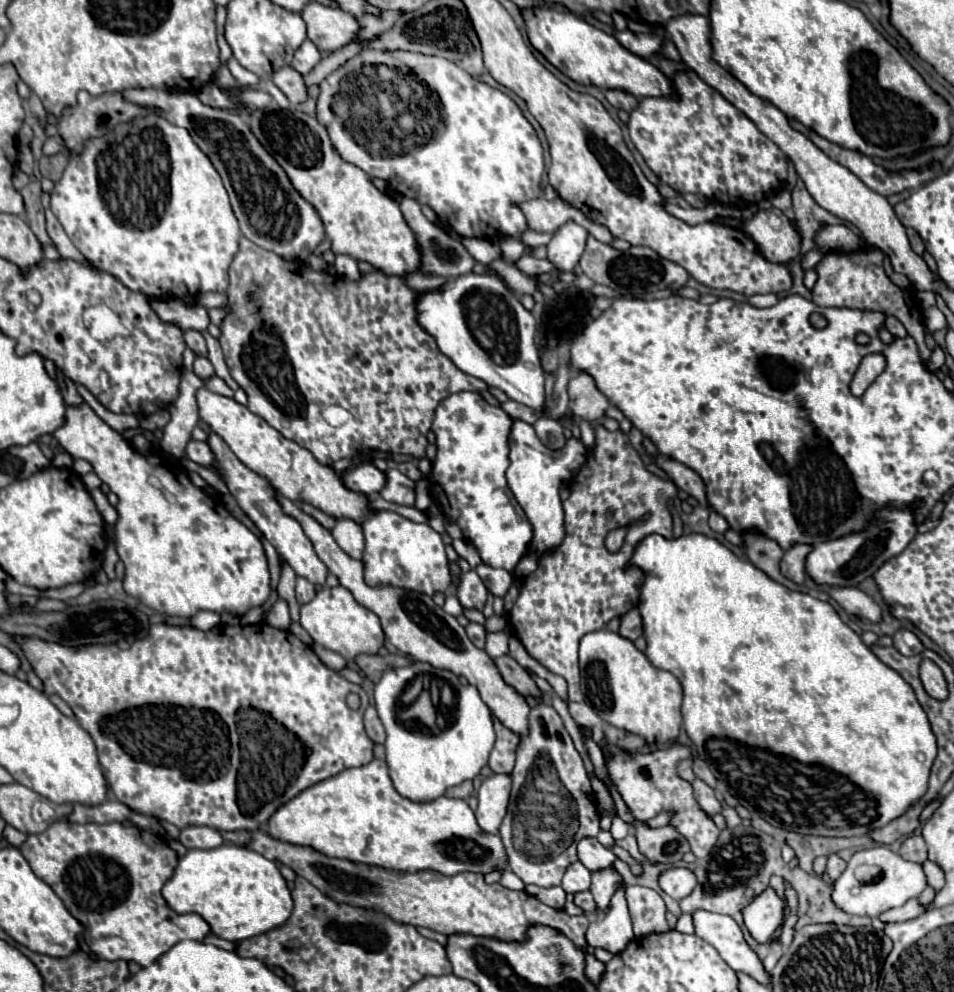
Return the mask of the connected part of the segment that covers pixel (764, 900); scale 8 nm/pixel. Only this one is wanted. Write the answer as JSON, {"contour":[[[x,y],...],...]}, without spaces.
{"contour":[[[766,888],[762,894],[754,896],[746,910],[742,910],[744,926],[758,944],[770,944],[774,940],[776,928],[784,924],[784,906],[786,902],[776,890]]]}

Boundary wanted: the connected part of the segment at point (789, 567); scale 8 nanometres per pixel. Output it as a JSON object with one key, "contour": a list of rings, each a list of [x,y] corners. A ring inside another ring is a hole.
{"contour":[[[798,544],[798,546],[792,546],[790,550],[784,552],[784,558],[780,562],[780,570],[782,574],[792,580],[794,584],[802,586],[804,580],[806,580],[806,572],[804,572],[804,560],[806,560],[806,554],[808,554],[810,546],[806,544]]]}

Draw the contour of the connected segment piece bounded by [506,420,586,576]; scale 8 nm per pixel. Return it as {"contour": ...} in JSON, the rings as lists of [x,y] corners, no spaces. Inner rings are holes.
{"contour":[[[512,420],[512,428],[508,434],[508,450],[510,450],[508,454],[510,466],[506,470],[508,488],[512,490],[514,498],[518,500],[518,504],[522,506],[522,510],[526,512],[528,520],[534,526],[532,552],[524,556],[516,566],[518,576],[528,576],[530,572],[536,570],[538,558],[544,552],[558,548],[564,538],[564,512],[562,512],[558,490],[560,490],[560,484],[564,480],[570,480],[574,476],[574,470],[586,462],[586,446],[582,444],[580,438],[570,438],[564,448],[550,450],[538,440],[532,424],[522,420]]]}

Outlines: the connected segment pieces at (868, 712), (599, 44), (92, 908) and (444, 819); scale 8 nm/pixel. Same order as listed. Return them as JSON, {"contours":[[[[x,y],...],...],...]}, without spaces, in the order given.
{"contours":[[[[652,534],[636,546],[630,562],[642,568],[646,576],[646,582],[640,588],[638,606],[644,620],[644,638],[648,642],[646,656],[656,668],[668,670],[680,680],[684,694],[681,706],[684,728],[698,750],[698,758],[708,762],[714,776],[726,784],[726,790],[744,808],[748,808],[752,816],[760,816],[772,826],[794,830],[798,834],[852,838],[886,826],[894,818],[900,818],[918,798],[922,798],[928,788],[932,762],[936,758],[936,738],[930,730],[926,712],[918,704],[910,684],[896,670],[880,662],[862,638],[840,620],[838,612],[828,602],[774,582],[748,560],[740,560],[718,540],[704,534],[688,534],[678,540],[666,540]]],[[[526,8],[524,12],[526,32],[530,38],[530,44],[562,74],[572,78],[578,84],[584,86],[598,86],[602,90],[616,88],[634,94],[636,98],[654,96],[660,98],[662,94],[674,94],[670,90],[670,78],[660,72],[654,64],[648,60],[628,52],[614,36],[590,26],[588,22],[580,20],[578,16],[570,12],[556,12],[552,8]]],[[[68,820],[52,822],[44,832],[30,834],[20,846],[22,856],[28,860],[32,872],[42,878],[56,896],[64,902],[66,910],[82,924],[84,940],[100,960],[134,960],[140,966],[150,966],[170,946],[180,940],[202,940],[210,934],[210,926],[198,914],[176,914],[160,890],[178,864],[178,854],[168,848],[160,836],[140,830],[126,828],[120,822],[110,824],[72,824]]],[[[384,760],[348,768],[300,792],[294,800],[276,810],[268,820],[266,832],[284,842],[312,846],[326,856],[376,864],[400,872],[436,870],[454,876],[460,872],[504,872],[508,868],[500,834],[486,834],[476,824],[474,812],[466,800],[440,796],[428,804],[412,802],[396,792]]]]}

